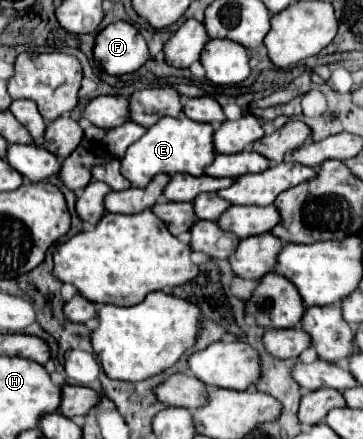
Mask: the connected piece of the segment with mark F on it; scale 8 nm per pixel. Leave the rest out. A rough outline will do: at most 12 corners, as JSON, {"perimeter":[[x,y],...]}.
{"perimeter":[[129,22],[97,34],[95,60],[111,76],[137,72],[151,56]]}

